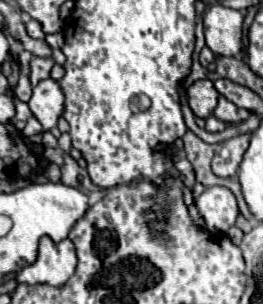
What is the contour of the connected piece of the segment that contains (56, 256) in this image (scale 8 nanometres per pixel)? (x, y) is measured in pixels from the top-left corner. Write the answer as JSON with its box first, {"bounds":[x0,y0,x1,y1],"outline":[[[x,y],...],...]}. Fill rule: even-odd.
{"bounds":[16,237,76,287],"outline":[[[42,237],[34,265],[26,265],[26,269],[20,269],[16,277],[20,283],[28,285],[48,283],[60,287],[74,275],[74,271],[76,271],[74,243],[68,239],[54,243],[50,241],[50,237]]]}

